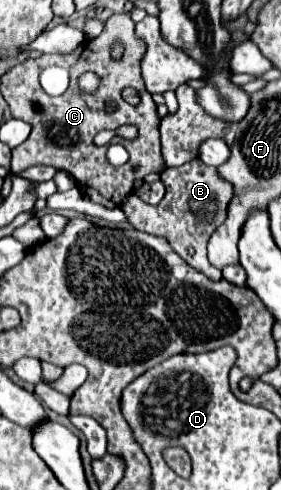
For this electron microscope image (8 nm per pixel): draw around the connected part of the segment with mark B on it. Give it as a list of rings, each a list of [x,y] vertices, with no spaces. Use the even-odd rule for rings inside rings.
[[[198,158],[178,168],[166,168],[162,172],[162,182],[166,186],[166,196],[156,206],[146,204],[134,194],[124,198],[120,208],[126,212],[128,222],[140,232],[162,236],[182,260],[186,260],[194,270],[206,274],[210,280],[222,280],[222,272],[214,268],[206,258],[206,244],[214,230],[226,220],[228,204],[234,196],[234,186],[214,168],[202,164]],[[188,248],[194,248],[194,256],[188,254]]]

